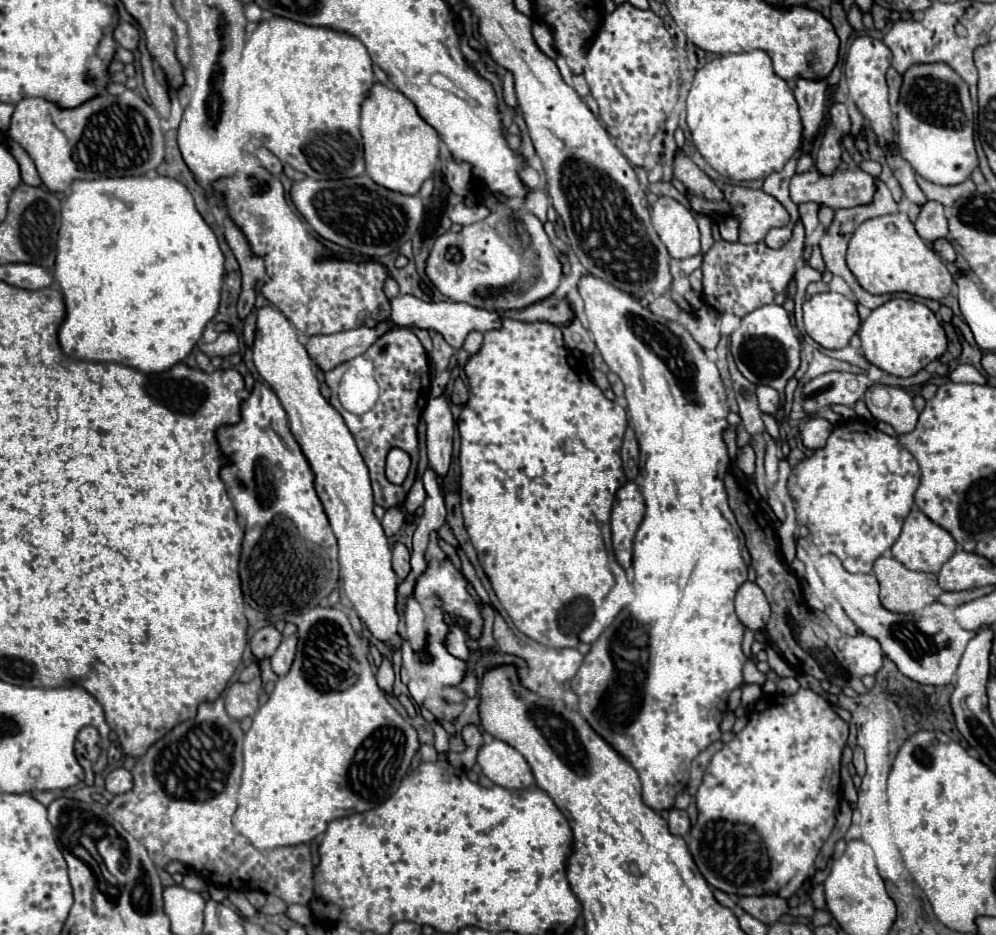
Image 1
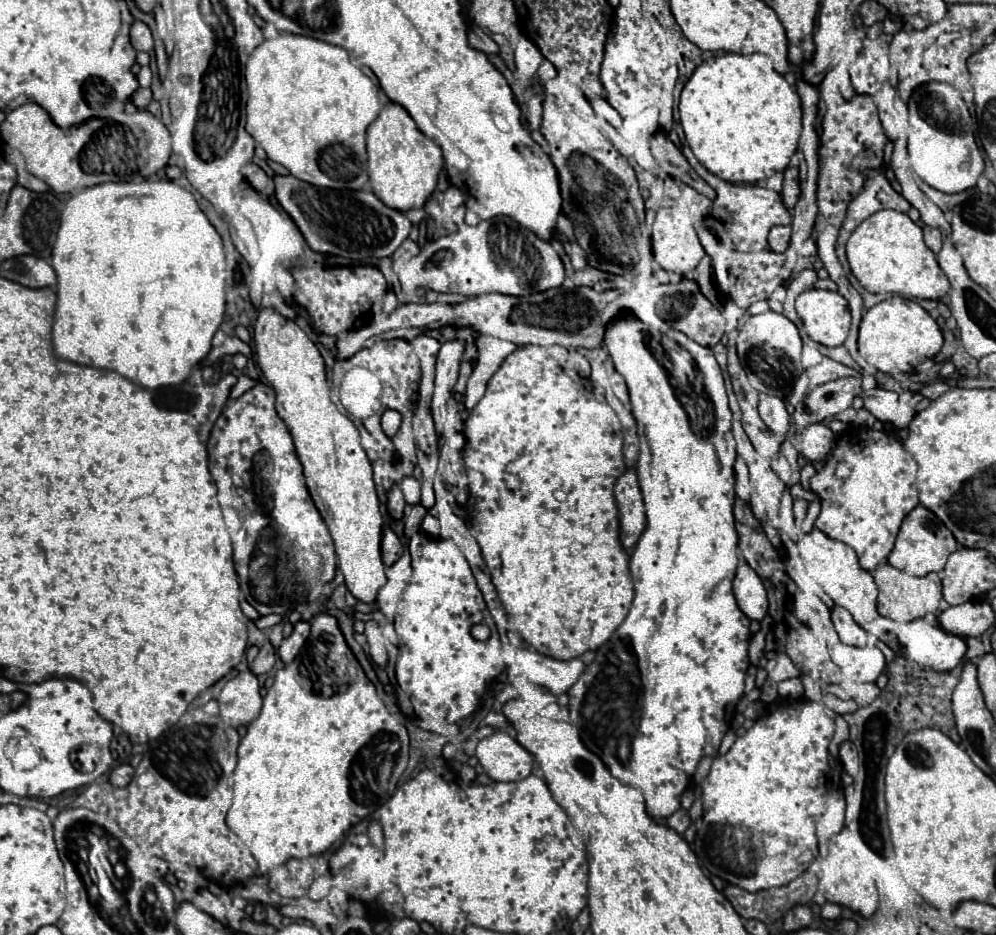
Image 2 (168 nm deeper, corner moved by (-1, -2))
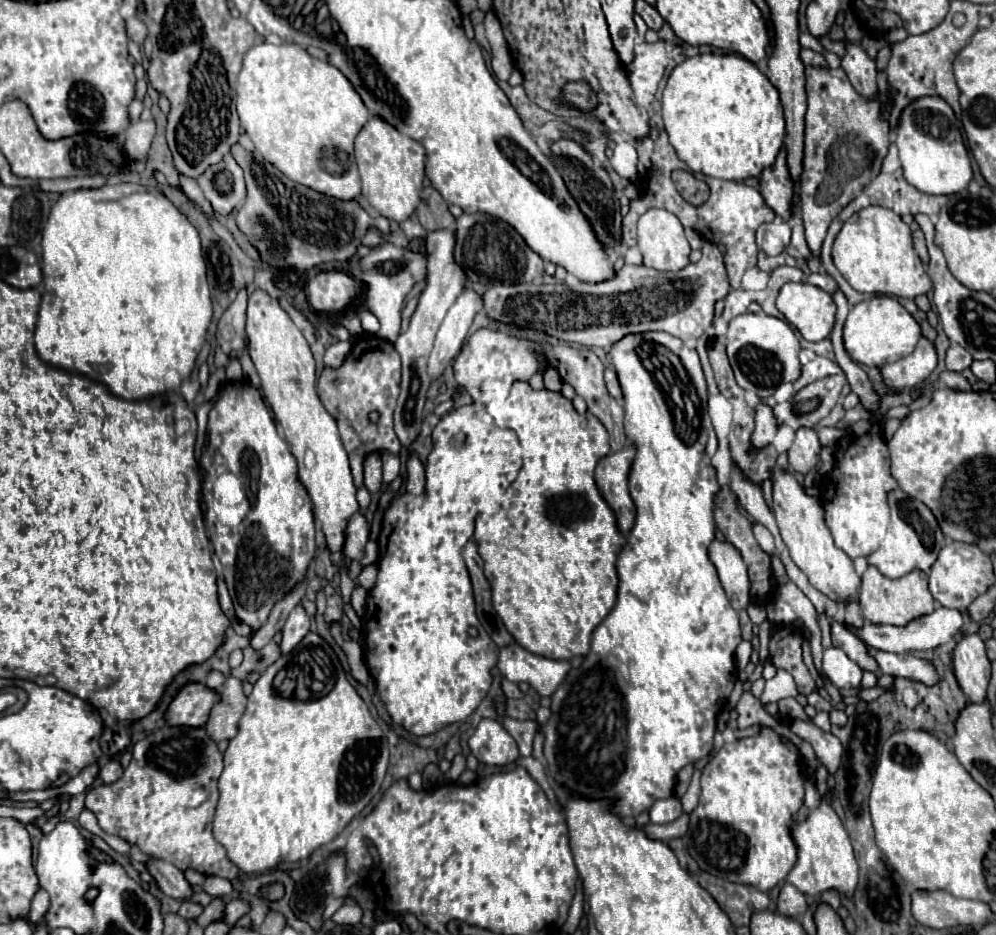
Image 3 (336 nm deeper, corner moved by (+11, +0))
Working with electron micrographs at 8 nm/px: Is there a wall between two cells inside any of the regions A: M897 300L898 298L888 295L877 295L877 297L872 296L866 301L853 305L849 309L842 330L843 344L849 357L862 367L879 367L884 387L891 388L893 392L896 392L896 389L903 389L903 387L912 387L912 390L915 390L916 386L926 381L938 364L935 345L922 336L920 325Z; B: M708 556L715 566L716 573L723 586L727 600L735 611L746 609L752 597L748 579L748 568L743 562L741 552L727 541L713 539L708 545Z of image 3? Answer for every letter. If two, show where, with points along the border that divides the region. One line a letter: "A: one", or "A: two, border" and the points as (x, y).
A: two, border (922, 336), (910, 353), (879, 367)
B: one

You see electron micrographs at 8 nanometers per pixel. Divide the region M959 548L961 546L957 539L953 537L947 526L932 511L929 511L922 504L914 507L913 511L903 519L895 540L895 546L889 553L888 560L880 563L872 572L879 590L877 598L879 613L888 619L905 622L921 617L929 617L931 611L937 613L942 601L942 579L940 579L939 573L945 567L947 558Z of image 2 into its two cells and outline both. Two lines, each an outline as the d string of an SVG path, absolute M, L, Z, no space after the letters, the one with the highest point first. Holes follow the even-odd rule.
M920 504L903 519L895 546L889 553L887 562L909 575L922 577L931 572L942 572L947 558L959 548L961 548L959 542L953 537L947 526L932 511Z
M886 561L880 563L872 574L879 590L877 608L884 617L907 622L921 617L929 617L931 611L937 613L942 601L942 579L938 572L916 577L916 575L909 575L909 573L893 567Z

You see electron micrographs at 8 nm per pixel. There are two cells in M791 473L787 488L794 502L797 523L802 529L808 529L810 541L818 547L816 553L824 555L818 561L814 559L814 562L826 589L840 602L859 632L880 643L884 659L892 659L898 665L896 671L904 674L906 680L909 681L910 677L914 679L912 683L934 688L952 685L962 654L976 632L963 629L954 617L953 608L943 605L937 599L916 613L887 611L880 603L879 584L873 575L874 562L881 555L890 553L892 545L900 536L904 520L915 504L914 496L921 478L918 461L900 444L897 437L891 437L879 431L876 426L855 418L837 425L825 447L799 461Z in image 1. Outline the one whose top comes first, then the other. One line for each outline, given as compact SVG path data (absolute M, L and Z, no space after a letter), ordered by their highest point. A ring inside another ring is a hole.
M862 420L844 421L832 430L825 447L799 461L787 481L788 492L796 511L799 526L808 529L810 541L818 547L819 555L834 554L849 573L868 574L881 555L890 553L900 536L902 525L915 504L914 496L920 486L921 470L897 437L879 431Z
M826 554L824 557L820 557L818 561L814 559L814 562L822 583L826 585L826 589L832 593L832 596L840 602L842 609L852 619L852 622L856 624L859 632L876 639L880 643L884 659L886 661L892 659L898 665L896 671L904 674L906 680L909 681L910 677L910 679L914 679L912 683L920 683L934 688L937 686L949 686L954 683L955 673L958 670L962 654L964 654L968 642L972 640L976 632L963 629L960 626L960 623L954 617L953 608L943 605L943 603L935 599L931 605L926 605L924 609L916 613L892 613L884 609L880 603L879 584L873 572L868 574L849 573L842 566L842 561L838 560L838 557L834 556L834 554Z

